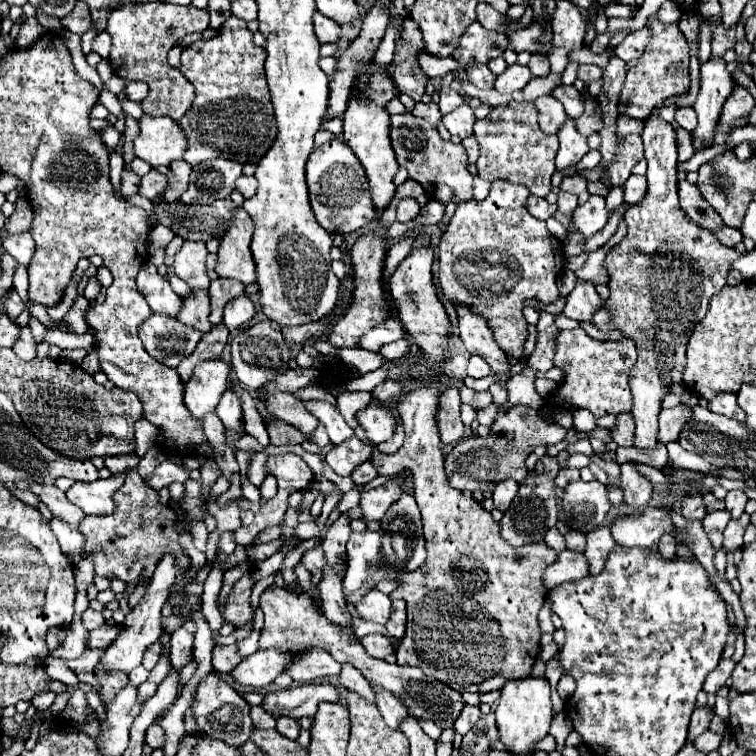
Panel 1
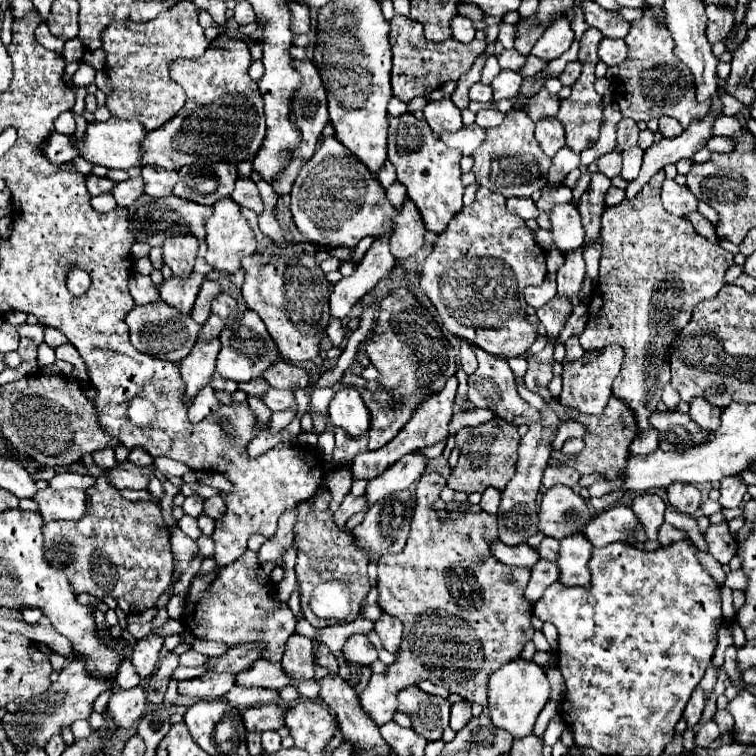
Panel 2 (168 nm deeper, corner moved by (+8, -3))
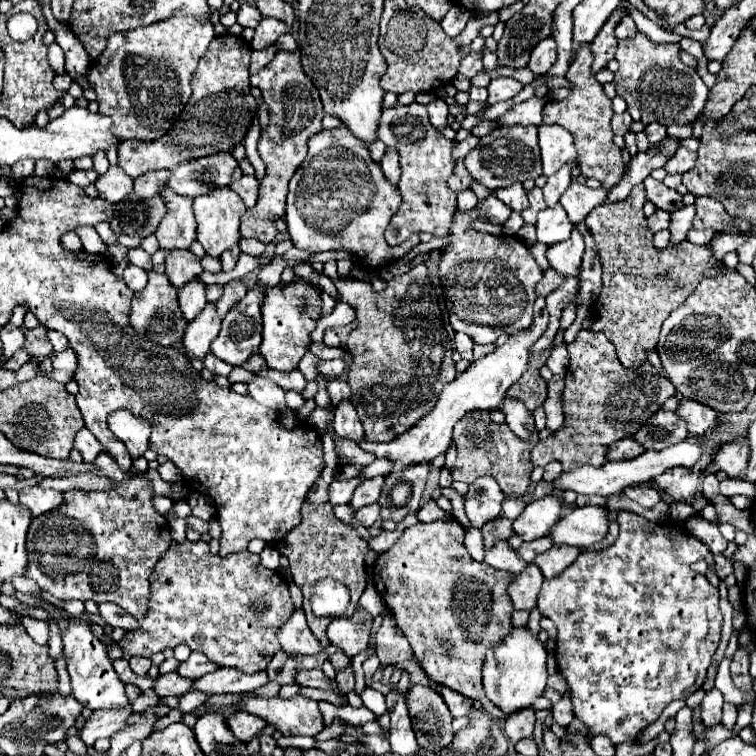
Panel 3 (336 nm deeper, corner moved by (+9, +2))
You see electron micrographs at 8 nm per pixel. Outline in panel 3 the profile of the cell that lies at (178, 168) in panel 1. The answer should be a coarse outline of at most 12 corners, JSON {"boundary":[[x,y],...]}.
{"boundary":[[169,170],[145,172],[133,192],[141,198],[157,196],[169,180]]}

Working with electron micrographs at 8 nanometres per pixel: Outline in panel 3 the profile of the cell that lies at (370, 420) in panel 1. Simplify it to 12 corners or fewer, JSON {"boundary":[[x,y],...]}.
{"boundary":[[345,380],[327,382],[333,404],[349,400],[351,388]]}

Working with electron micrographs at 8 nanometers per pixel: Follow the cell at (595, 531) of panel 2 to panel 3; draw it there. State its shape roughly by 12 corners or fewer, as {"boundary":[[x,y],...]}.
{"boundary":[[583,506],[549,530],[553,546],[587,548],[607,536],[607,508]]}

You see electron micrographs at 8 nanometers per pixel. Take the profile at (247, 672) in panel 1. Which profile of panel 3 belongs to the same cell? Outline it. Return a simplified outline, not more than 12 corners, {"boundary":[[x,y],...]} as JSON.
{"boundary":[[175,672],[159,676],[153,690],[159,698],[183,696],[193,680]]}

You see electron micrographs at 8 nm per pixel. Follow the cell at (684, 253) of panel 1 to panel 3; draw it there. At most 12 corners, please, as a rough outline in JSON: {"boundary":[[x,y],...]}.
{"boundary":[[645,188],[585,218],[603,266],[593,330],[621,364],[723,268],[709,246],[657,252]]}

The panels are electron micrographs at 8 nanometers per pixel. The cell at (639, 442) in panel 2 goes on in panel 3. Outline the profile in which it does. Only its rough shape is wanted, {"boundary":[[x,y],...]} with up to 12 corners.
{"boundary":[[625,436],[609,446],[609,460],[631,460],[643,446]]}

